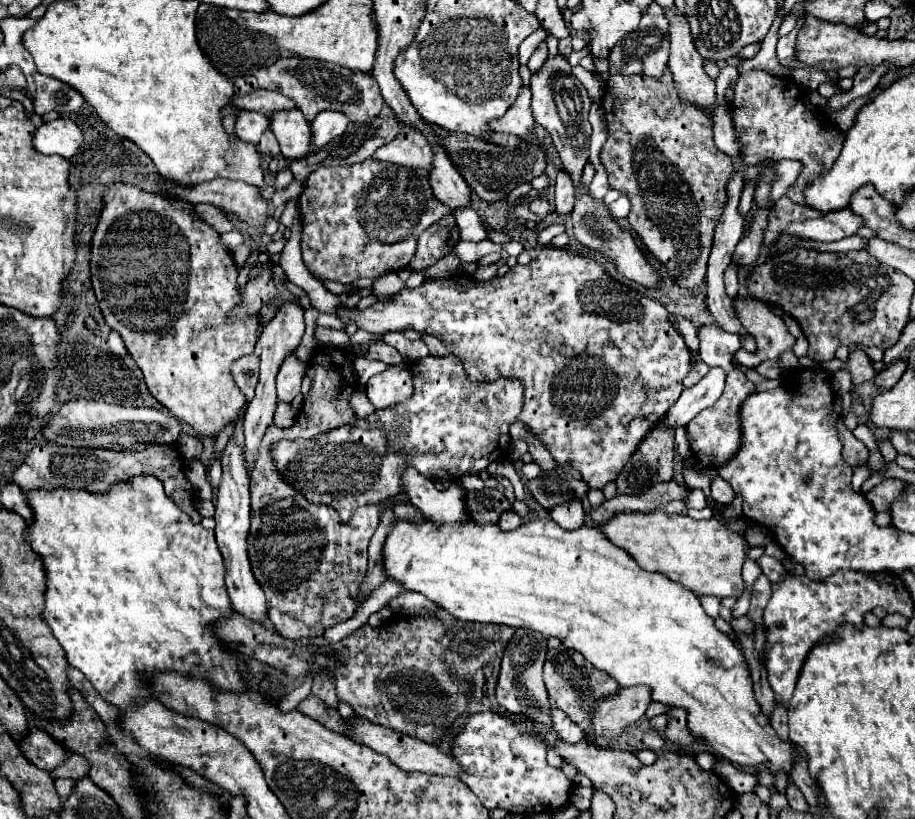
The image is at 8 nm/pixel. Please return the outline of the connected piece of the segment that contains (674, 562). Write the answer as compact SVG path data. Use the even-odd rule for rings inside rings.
M664 511L622 513L604 525L604 535L630 553L642 569L662 573L698 597L714 595L720 599L738 599L746 589L746 583L742 581L746 539L742 533L730 531L716 517L696 521L688 515L664 515Z

